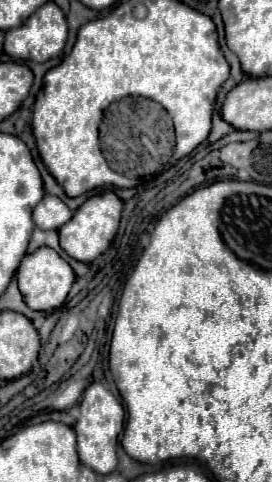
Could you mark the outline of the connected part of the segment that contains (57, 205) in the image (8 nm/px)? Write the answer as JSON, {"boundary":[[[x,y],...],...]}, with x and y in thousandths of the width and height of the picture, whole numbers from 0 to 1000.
{"boundary":[[[162,407],[118,440],[125,465],[154,477],[213,477],[265,452],[265,436],[213,407]]]}

